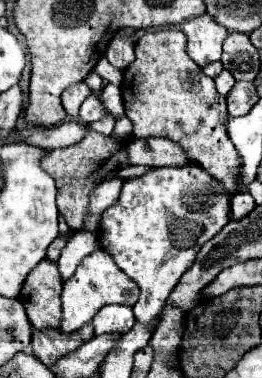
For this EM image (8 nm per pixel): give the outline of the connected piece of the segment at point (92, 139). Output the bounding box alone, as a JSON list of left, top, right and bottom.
[40,125,128,231]

